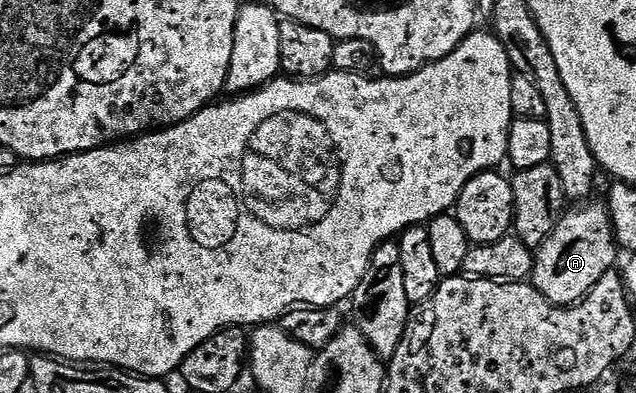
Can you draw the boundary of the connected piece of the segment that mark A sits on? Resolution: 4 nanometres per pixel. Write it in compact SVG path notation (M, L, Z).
M593 204L570 208L547 235L545 242L535 249L531 284L552 305L576 305L605 273L614 268L613 260L619 254L619 246L613 235L609 210L604 204Z

